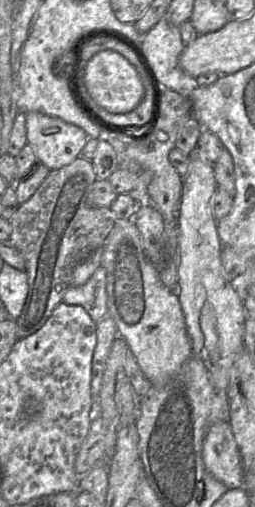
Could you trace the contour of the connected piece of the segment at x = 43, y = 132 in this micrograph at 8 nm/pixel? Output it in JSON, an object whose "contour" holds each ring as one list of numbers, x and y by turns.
{"contour":[[37,111,26,113,26,132,39,163,50,170,77,159,91,138,81,127]]}

